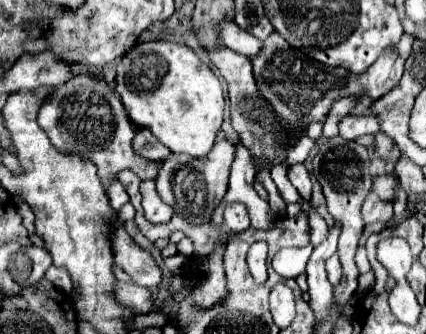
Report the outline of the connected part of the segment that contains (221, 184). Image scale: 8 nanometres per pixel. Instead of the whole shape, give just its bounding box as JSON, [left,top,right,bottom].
[156,136,236,224]

